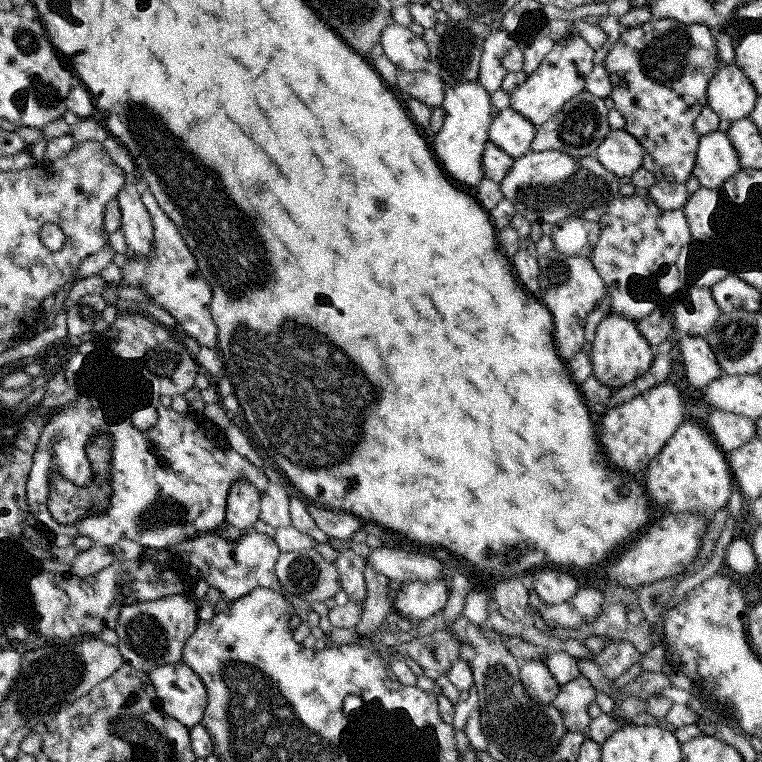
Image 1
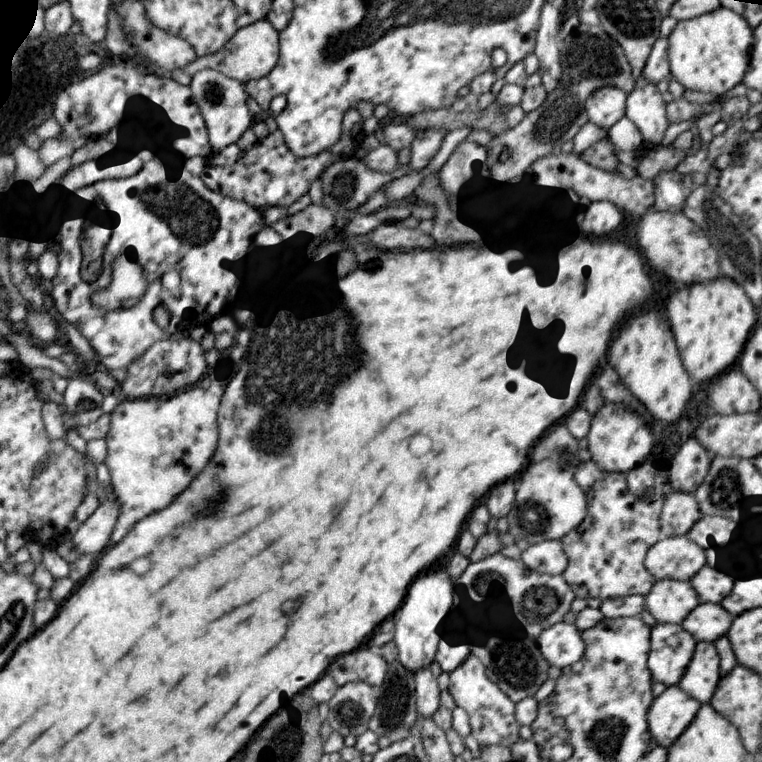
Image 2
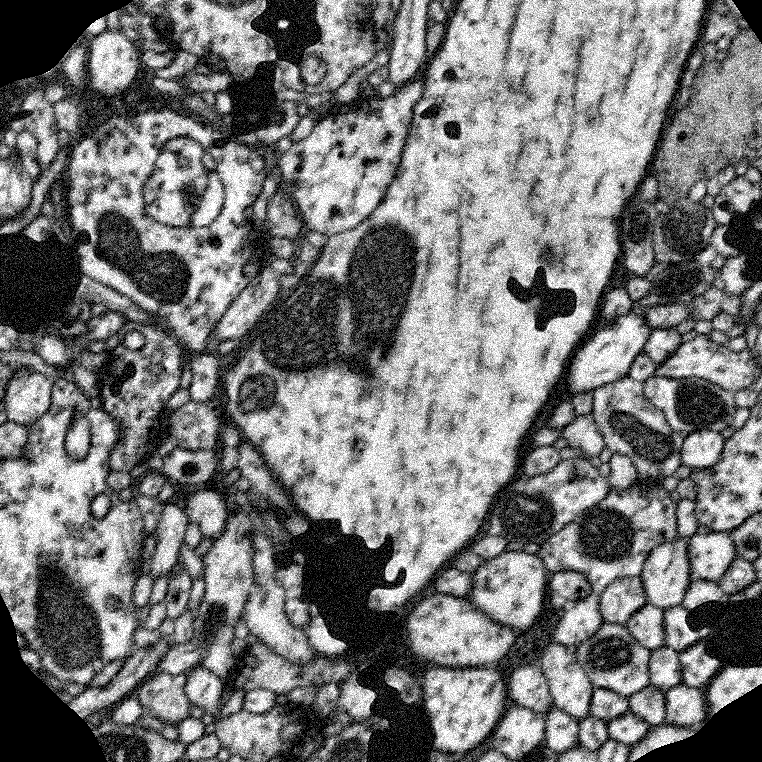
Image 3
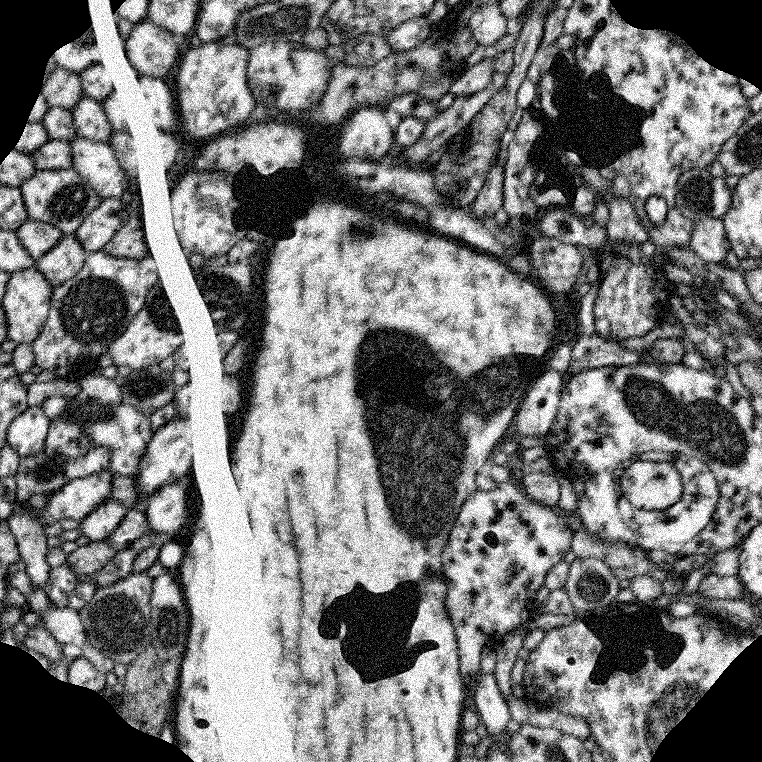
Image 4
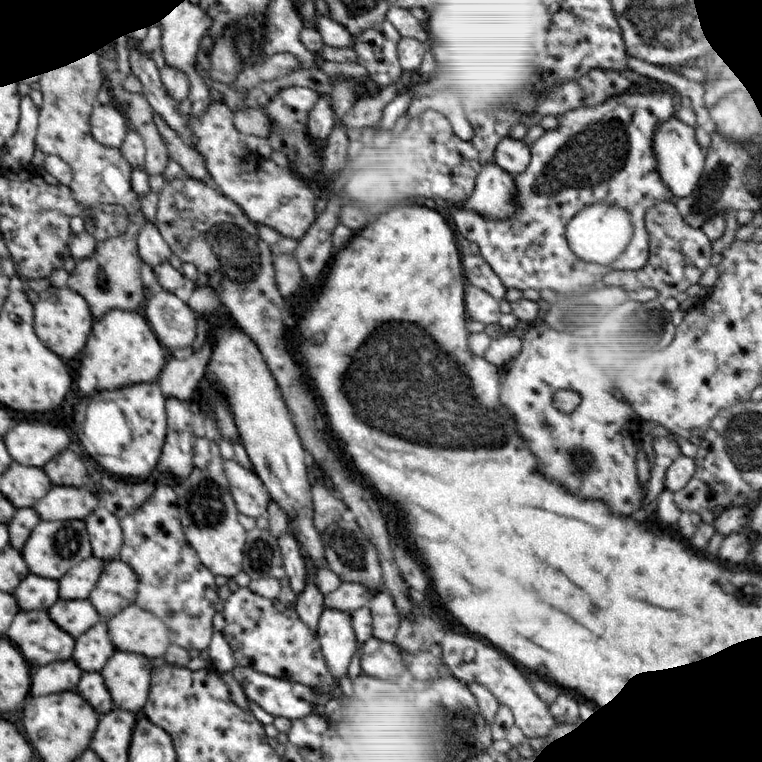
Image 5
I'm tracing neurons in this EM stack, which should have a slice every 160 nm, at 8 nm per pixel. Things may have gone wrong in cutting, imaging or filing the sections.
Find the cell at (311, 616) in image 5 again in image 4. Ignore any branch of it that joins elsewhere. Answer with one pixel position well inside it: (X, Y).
(28, 528)

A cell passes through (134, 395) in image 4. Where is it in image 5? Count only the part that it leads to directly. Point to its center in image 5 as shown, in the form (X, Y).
(262, 559)

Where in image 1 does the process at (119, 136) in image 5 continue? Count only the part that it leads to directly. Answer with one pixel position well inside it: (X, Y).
(541, 685)

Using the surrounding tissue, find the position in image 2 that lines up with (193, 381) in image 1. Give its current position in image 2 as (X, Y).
(196, 354)

